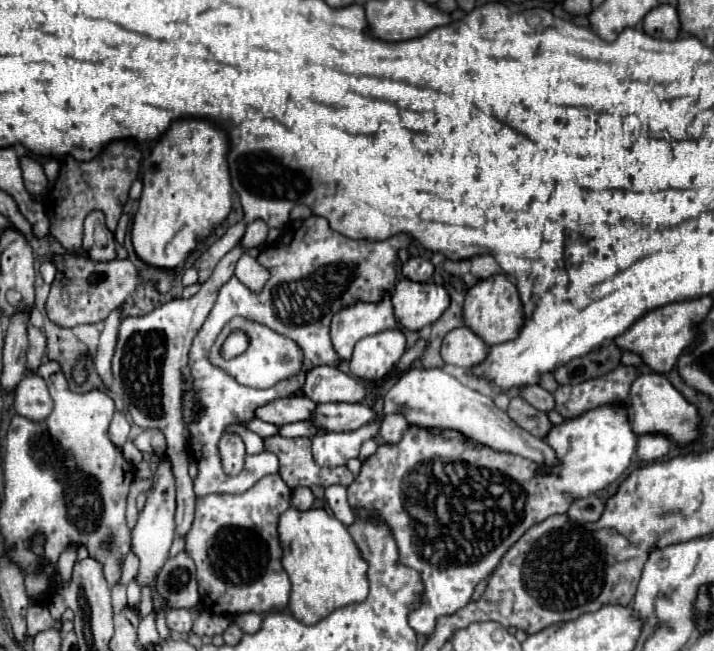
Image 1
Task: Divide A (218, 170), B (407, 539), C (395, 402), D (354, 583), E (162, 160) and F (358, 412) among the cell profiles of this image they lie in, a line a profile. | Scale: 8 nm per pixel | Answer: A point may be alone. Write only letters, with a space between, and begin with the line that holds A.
A E
B
C
D
F

